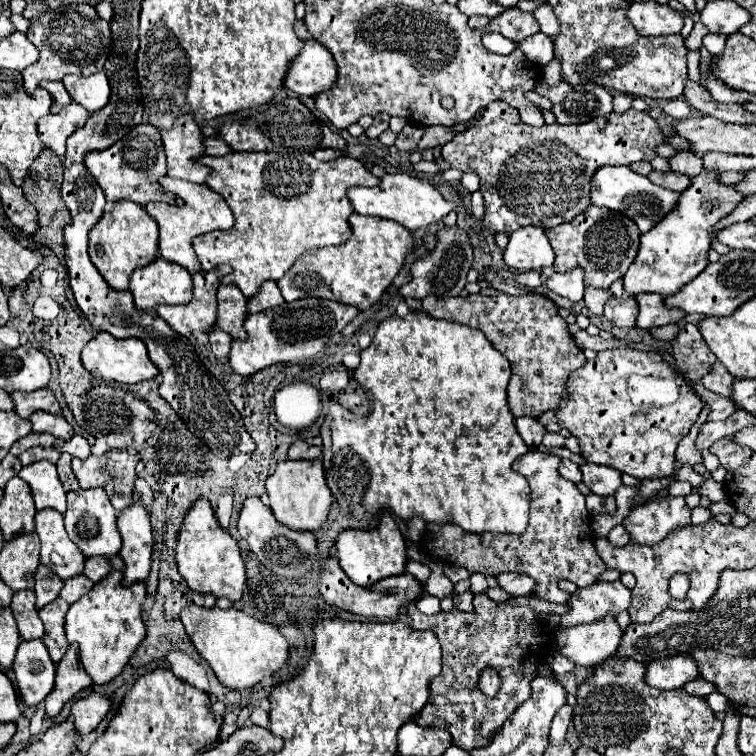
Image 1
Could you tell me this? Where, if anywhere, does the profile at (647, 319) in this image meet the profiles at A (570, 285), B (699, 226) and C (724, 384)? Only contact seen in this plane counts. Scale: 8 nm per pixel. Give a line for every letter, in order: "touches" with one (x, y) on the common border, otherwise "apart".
A: apart
B: touches (650, 292)
C: apart

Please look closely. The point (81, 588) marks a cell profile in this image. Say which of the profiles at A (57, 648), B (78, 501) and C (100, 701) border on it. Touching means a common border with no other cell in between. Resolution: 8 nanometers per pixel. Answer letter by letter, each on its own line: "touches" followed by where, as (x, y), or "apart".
A: touches (64, 600)
B: apart
C: apart

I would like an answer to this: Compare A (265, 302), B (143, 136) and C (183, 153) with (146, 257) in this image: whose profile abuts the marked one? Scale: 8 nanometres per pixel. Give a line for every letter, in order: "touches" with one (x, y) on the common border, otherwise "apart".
A: apart
B: touches (130, 201)
C: apart

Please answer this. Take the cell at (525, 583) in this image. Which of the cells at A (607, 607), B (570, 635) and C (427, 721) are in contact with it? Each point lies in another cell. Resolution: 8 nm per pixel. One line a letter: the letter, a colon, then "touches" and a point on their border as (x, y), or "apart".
A: apart
B: apart
C: touches (523, 596)

